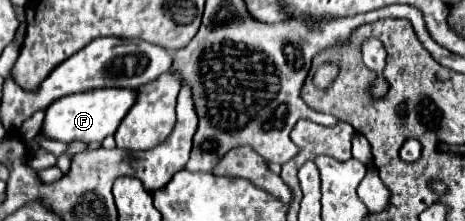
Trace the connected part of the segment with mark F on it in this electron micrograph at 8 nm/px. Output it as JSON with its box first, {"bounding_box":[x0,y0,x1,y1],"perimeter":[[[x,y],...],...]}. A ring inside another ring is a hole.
{"bounding_box":[41,88,135,142],"perimeter":[[[105,88],[105,90],[89,90],[85,94],[71,94],[57,102],[53,102],[45,110],[45,120],[41,126],[41,134],[49,140],[59,142],[103,142],[107,136],[115,134],[119,122],[129,112],[135,102],[135,90],[121,90],[121,88]]]}

